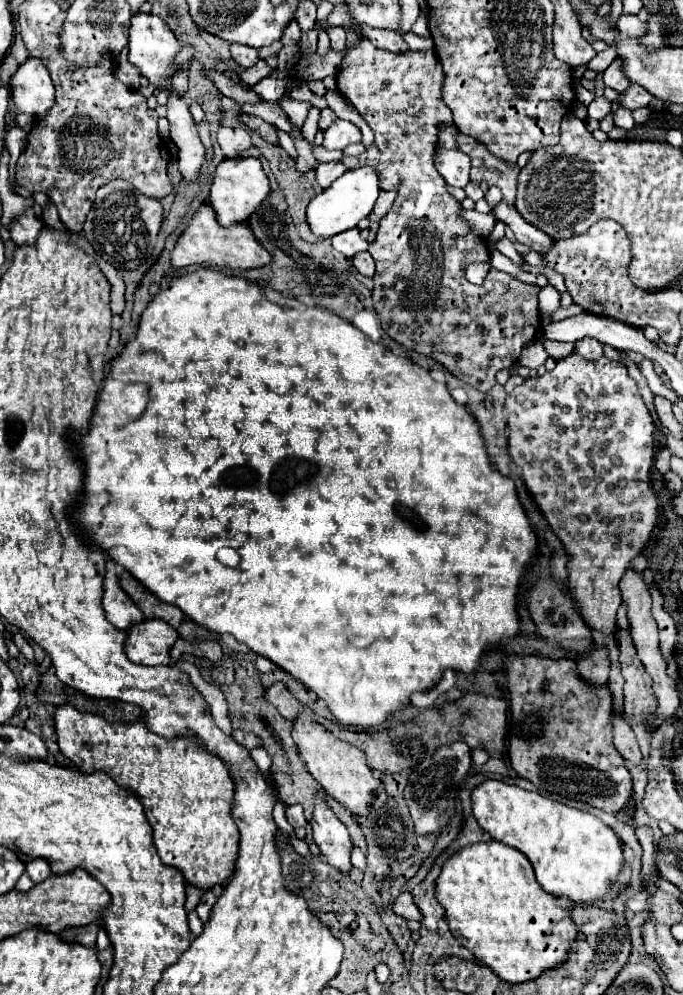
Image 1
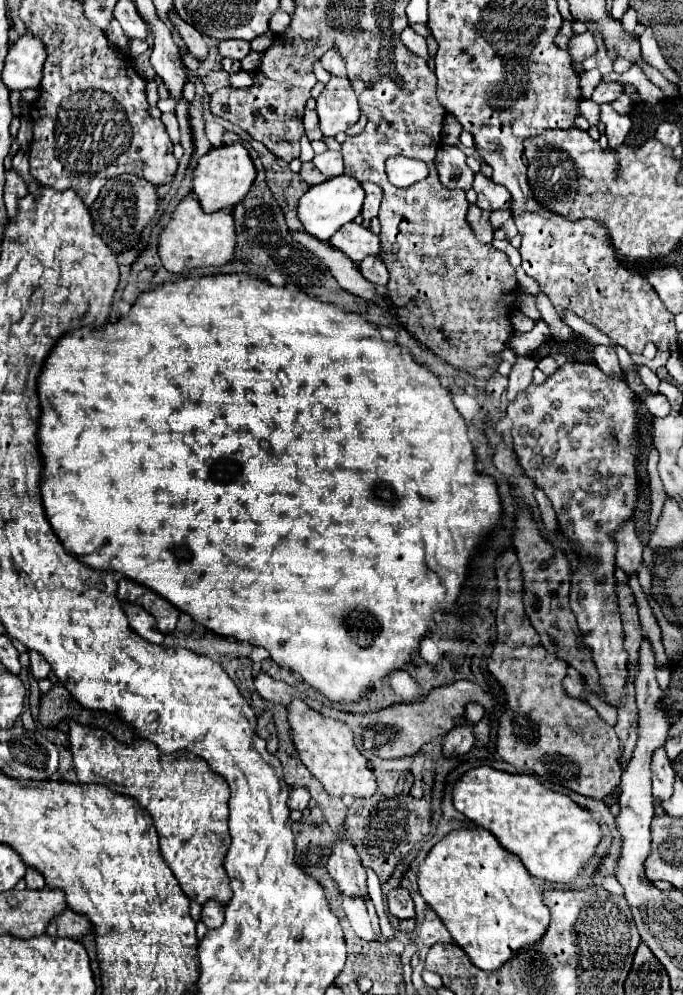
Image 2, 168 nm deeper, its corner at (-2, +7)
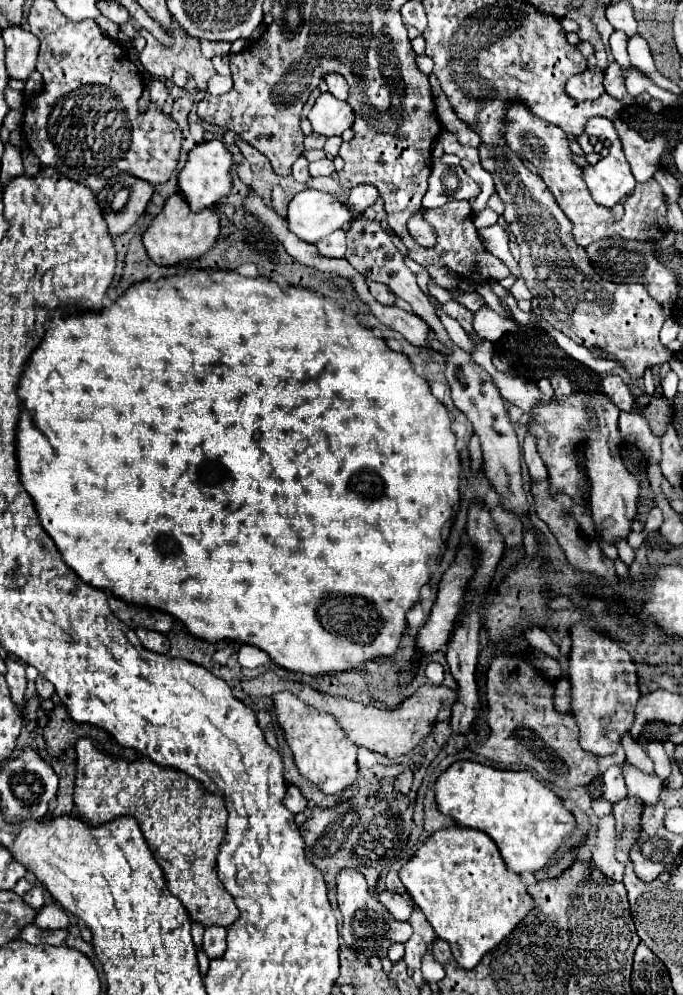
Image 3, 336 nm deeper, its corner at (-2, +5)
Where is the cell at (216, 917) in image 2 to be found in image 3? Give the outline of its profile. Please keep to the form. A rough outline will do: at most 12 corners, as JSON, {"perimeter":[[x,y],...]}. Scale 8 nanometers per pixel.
{"perimeter":[[207,926],[203,950],[209,958],[225,952],[223,926]]}

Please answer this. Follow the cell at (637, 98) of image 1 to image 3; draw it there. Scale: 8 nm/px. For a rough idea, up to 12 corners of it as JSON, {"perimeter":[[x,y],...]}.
{"perimeter":[[587,68],[569,80],[569,96],[597,100],[605,94],[603,70]]}

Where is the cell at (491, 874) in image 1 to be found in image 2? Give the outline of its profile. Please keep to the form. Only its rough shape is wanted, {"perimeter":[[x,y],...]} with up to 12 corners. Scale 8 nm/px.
{"perimeter":[[485,828],[439,840],[417,886],[497,970],[549,926],[541,886]]}

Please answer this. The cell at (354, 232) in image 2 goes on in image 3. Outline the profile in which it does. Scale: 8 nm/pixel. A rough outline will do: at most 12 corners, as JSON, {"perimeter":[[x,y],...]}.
{"perimeter":[[335,230],[315,246],[327,258],[343,258],[347,232]]}

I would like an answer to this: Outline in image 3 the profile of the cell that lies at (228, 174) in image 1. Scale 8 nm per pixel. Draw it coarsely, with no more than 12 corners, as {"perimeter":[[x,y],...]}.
{"perimeter":[[219,140],[197,144],[179,172],[193,212],[233,188],[233,154]]}

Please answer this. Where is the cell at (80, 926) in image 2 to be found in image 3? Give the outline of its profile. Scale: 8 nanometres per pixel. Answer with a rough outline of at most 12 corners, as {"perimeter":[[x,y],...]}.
{"perimeter":[[57,904],[37,912],[37,928],[67,928],[69,918]]}

